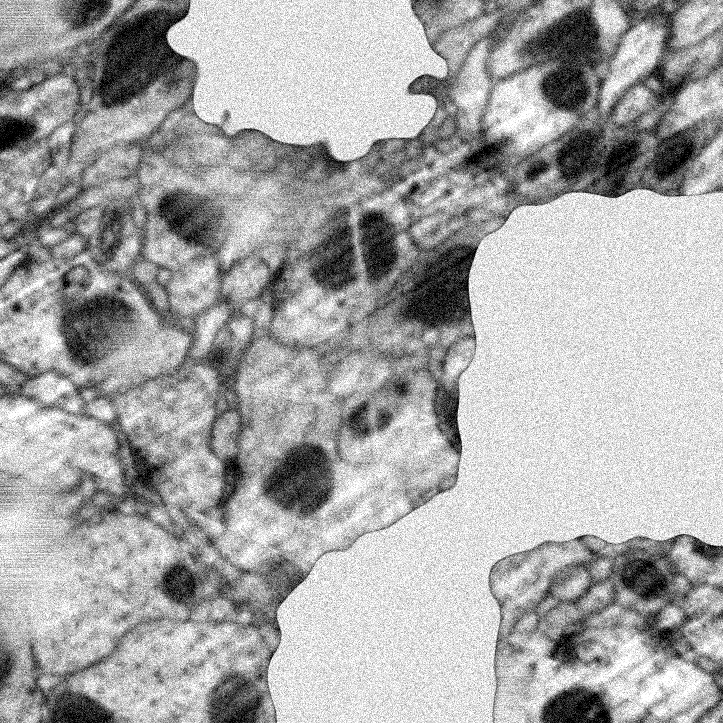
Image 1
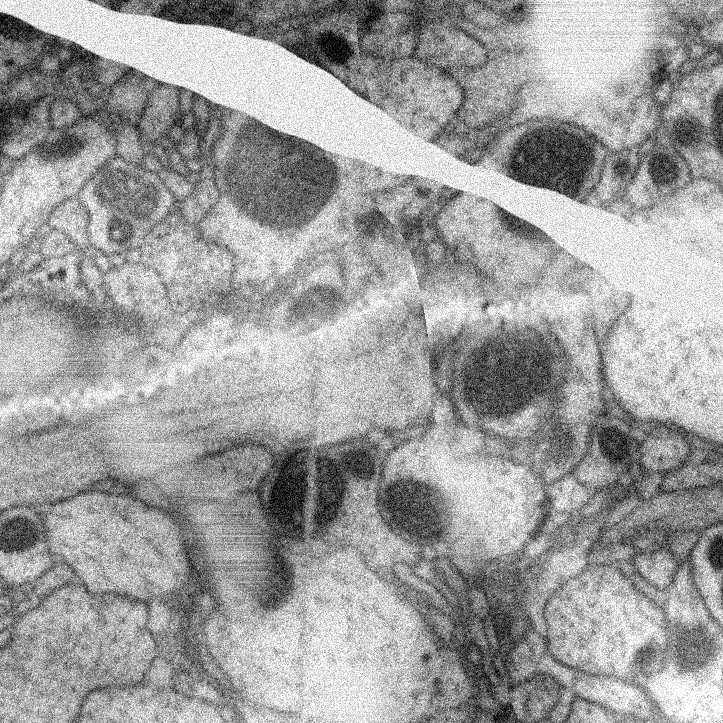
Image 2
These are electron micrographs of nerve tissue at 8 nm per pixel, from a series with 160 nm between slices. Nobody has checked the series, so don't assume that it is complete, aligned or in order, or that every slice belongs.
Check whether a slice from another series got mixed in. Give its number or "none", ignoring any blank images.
none

